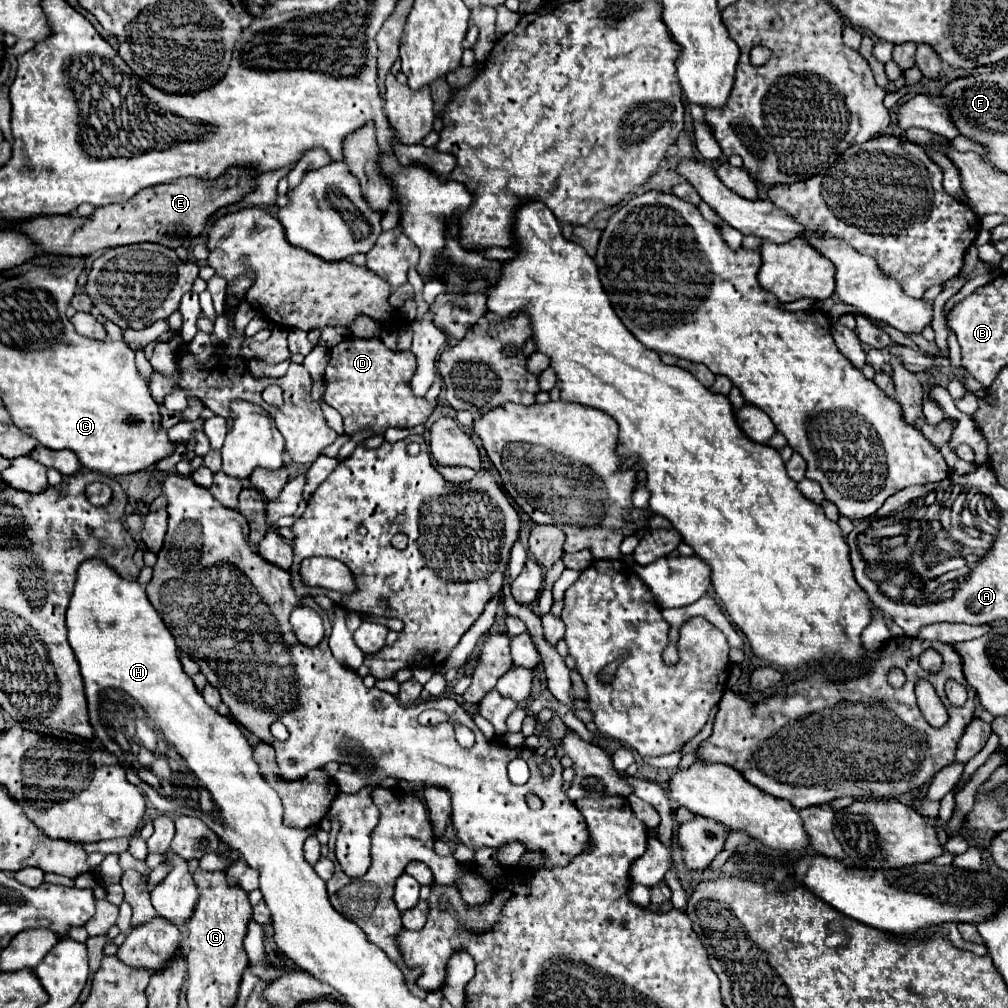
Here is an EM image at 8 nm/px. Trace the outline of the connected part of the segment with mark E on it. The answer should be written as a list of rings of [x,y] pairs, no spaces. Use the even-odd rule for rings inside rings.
[[[230,166],[216,180],[180,178],[168,184],[144,188],[124,204],[108,204],[96,208],[96,212],[88,218],[42,216],[30,222],[22,222],[20,230],[26,232],[44,252],[50,254],[88,256],[94,254],[96,250],[140,244],[140,242],[156,242],[168,248],[178,248],[184,244],[184,240],[200,236],[208,218],[216,210],[240,202],[246,194],[254,190],[256,190],[256,172],[248,166],[246,168]]]

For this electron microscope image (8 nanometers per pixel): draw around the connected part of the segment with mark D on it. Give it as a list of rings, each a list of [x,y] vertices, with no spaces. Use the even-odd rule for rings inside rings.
[[[344,340],[330,350],[326,368],[324,400],[344,418],[344,432],[354,434],[362,428],[372,428],[374,434],[384,434],[386,428],[412,428],[426,424],[436,402],[414,396],[410,380],[416,372],[416,356],[412,352],[392,352],[380,340]]]

